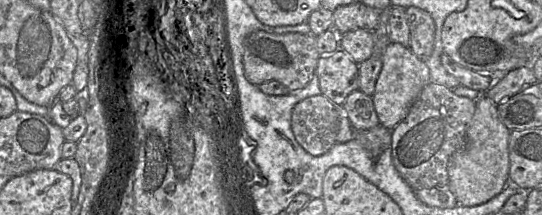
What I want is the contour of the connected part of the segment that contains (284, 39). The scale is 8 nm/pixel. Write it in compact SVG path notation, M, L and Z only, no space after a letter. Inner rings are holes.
M259 30L250 33L244 39L245 77L255 86L276 80L286 86L289 92L301 90L314 75L319 57L316 36L313 34L274 34Z

